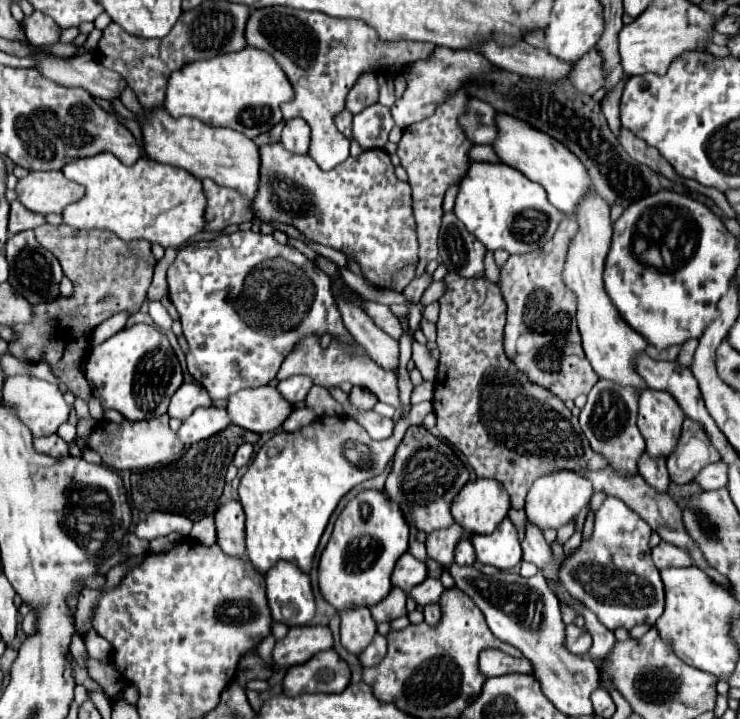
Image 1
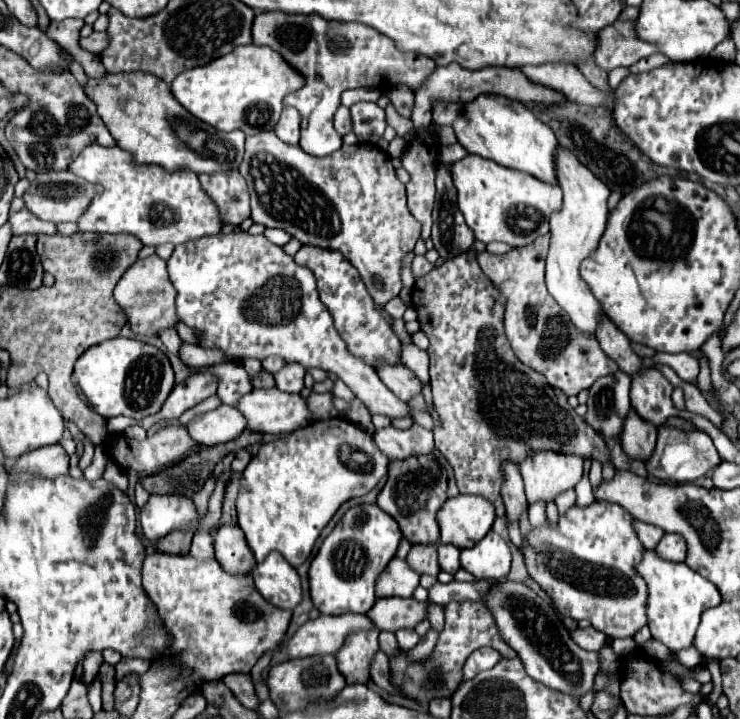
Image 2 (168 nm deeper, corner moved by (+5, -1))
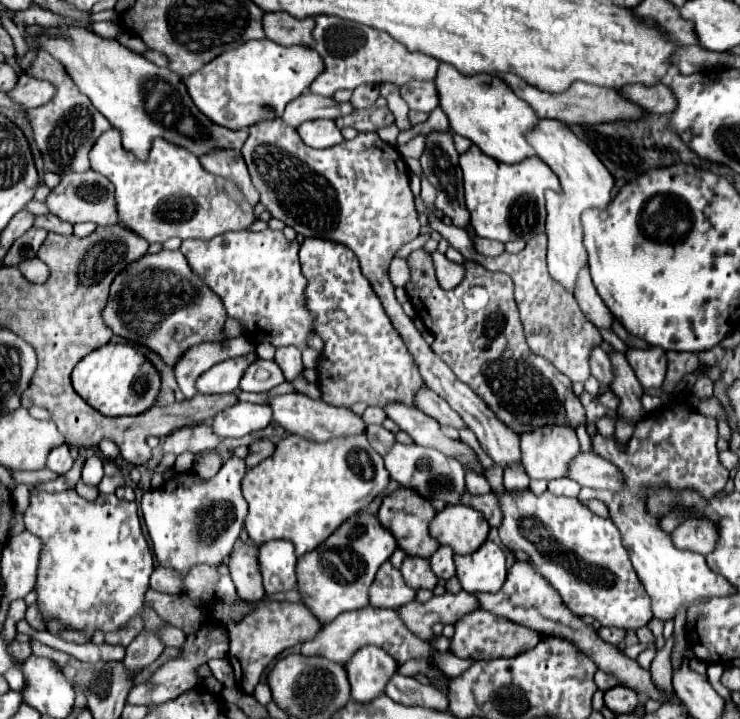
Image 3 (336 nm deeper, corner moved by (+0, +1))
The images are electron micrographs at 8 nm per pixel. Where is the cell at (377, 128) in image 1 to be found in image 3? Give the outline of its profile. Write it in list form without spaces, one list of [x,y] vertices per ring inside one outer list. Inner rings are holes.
[[[364,84],[364,86],[358,86],[352,94],[352,106],[354,108],[370,108],[374,106],[374,102],[378,100],[378,86],[372,86],[372,84]]]

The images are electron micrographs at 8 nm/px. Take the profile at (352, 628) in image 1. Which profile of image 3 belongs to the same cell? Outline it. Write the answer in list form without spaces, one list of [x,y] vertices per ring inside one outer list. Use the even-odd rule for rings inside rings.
[[[362,646],[346,664],[352,686],[352,700],[370,702],[384,692],[386,680],[394,674],[398,662],[378,646]]]

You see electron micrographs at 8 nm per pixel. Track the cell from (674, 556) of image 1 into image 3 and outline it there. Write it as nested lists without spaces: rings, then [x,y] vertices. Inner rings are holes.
[[[688,520],[672,532],[672,542],[678,550],[688,550],[696,554],[708,554],[714,550],[716,540],[714,524],[706,524],[704,520]]]

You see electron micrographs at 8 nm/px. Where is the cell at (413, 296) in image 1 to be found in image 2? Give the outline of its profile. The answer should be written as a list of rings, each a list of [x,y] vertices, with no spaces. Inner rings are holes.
[[[415,256],[415,260],[413,260],[413,274],[415,274],[415,278],[427,274],[427,272],[433,270],[433,268],[435,268],[435,266],[433,266],[425,256]]]

